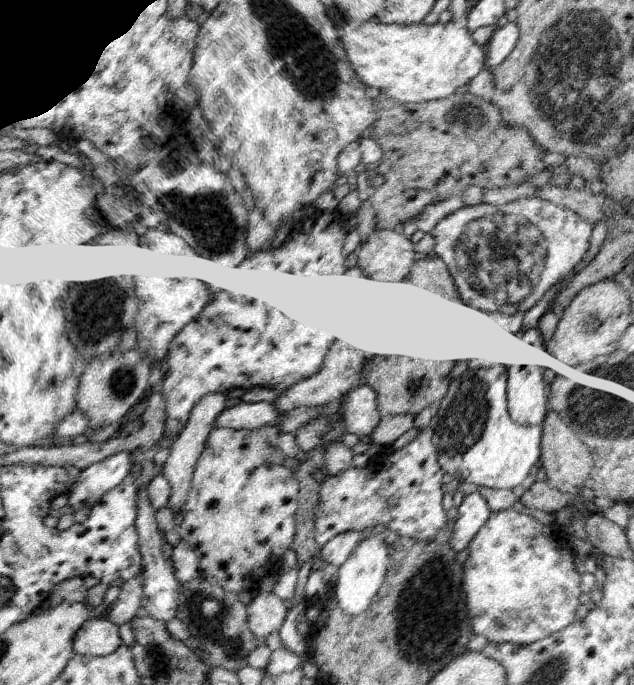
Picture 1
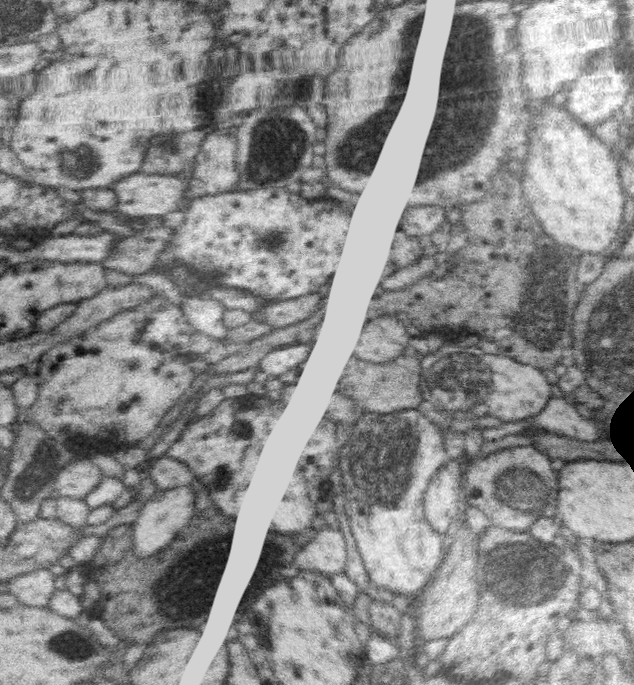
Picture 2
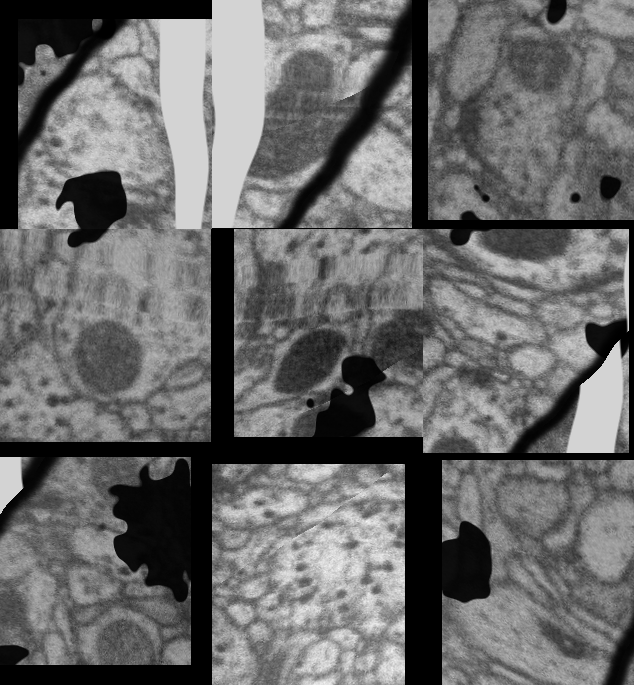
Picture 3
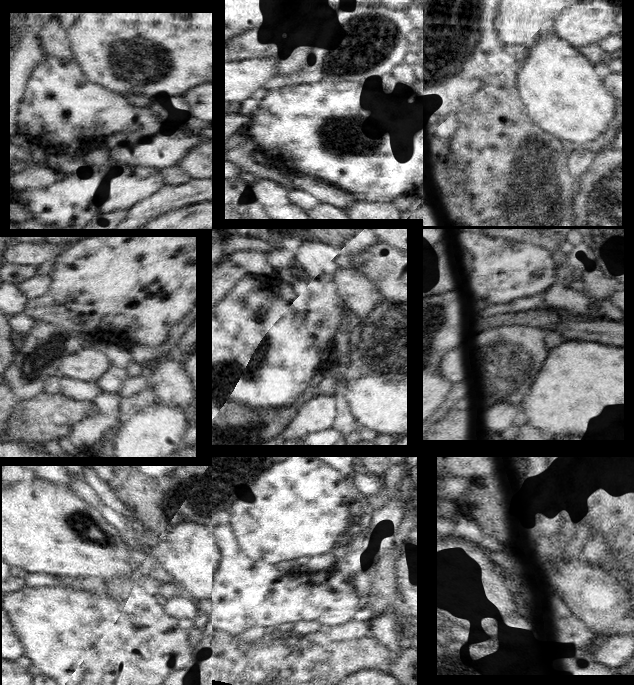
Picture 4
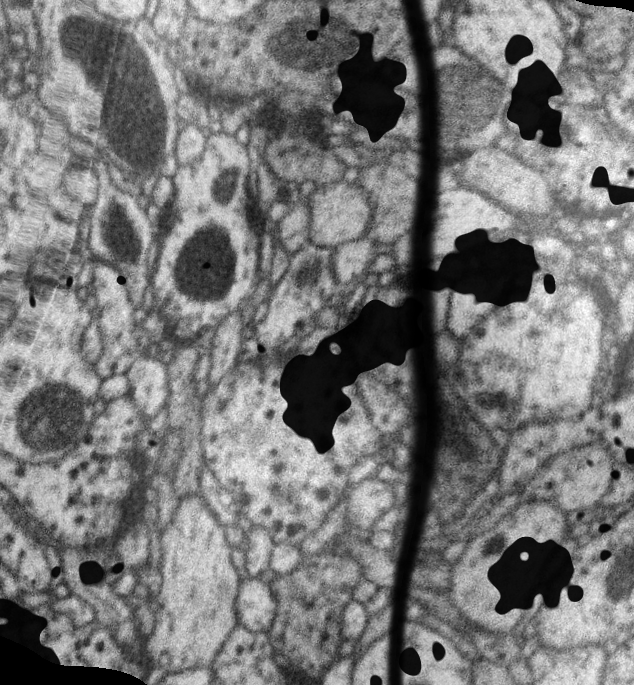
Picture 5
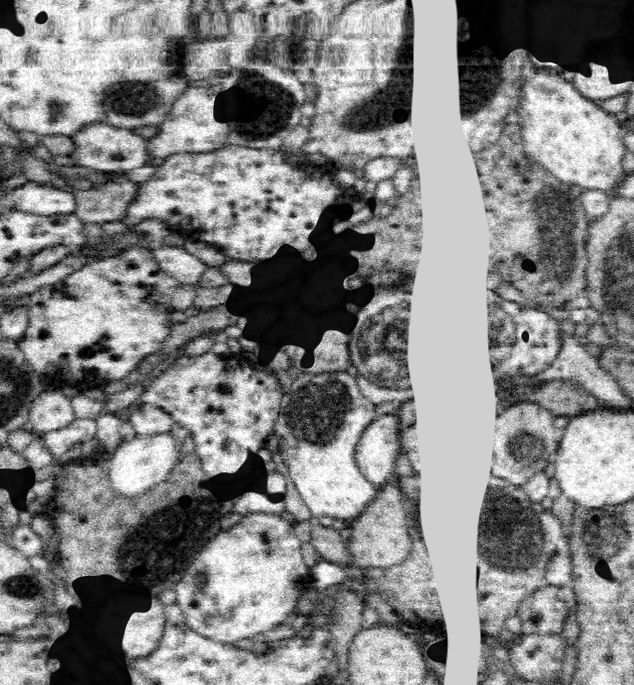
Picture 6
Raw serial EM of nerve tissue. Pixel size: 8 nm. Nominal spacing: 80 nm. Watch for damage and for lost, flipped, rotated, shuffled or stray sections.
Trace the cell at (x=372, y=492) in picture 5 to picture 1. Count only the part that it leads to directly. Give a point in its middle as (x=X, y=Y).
(x=267, y=614)

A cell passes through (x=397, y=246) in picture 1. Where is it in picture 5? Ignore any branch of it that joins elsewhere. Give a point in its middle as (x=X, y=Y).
(x=341, y=215)

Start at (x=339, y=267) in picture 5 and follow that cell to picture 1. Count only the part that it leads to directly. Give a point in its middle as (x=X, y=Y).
(x=362, y=417)

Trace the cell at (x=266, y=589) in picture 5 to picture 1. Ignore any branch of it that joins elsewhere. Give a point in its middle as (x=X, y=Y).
(x=100, y=637)

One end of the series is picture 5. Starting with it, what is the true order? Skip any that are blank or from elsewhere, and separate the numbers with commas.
5, 3, 4, 2, 6, 1

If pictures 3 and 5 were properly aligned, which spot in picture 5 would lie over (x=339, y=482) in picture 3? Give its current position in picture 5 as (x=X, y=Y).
(x=180, y=385)

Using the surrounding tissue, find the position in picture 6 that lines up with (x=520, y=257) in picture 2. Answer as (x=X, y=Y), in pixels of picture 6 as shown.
(x=527, y=198)

